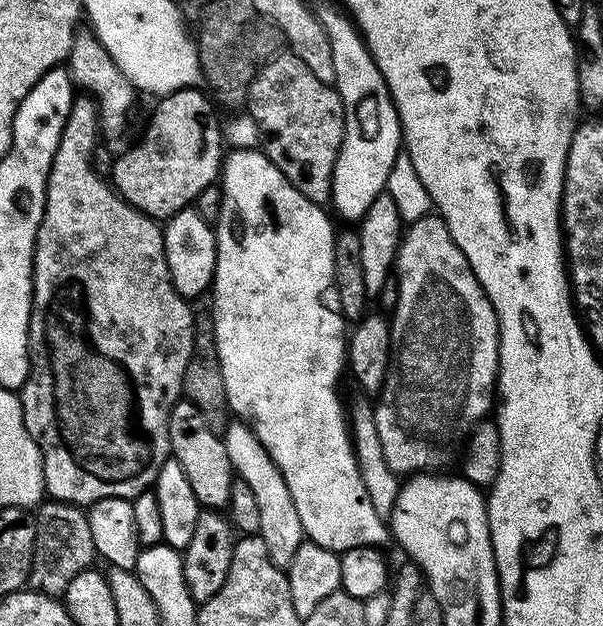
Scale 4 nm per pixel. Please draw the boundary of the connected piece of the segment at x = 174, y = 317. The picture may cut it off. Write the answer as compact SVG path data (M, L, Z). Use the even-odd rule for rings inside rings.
M87 93L73 98L72 108L64 122L62 137L50 165L46 201L42 221L36 234L36 252L32 258L32 312L28 322L28 376L18 394L22 404L22 417L30 437L40 447L44 458L44 490L49 500L58 503L91 505L106 497L122 497L133 500L149 490L158 477L158 469L170 458L168 450L168 418L170 409L181 398L184 389L186 365L192 356L192 325L194 311L189 300L183 299L174 289L170 269L166 265L164 232L161 224L136 207L131 207L116 192L107 178L92 168L92 154L96 151L96 135L101 134L100 111L96 101Z

